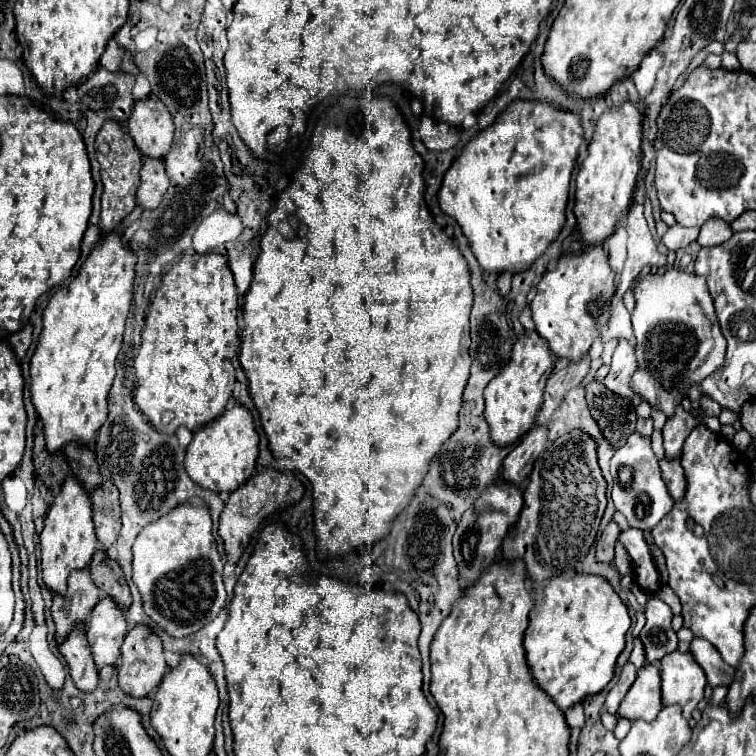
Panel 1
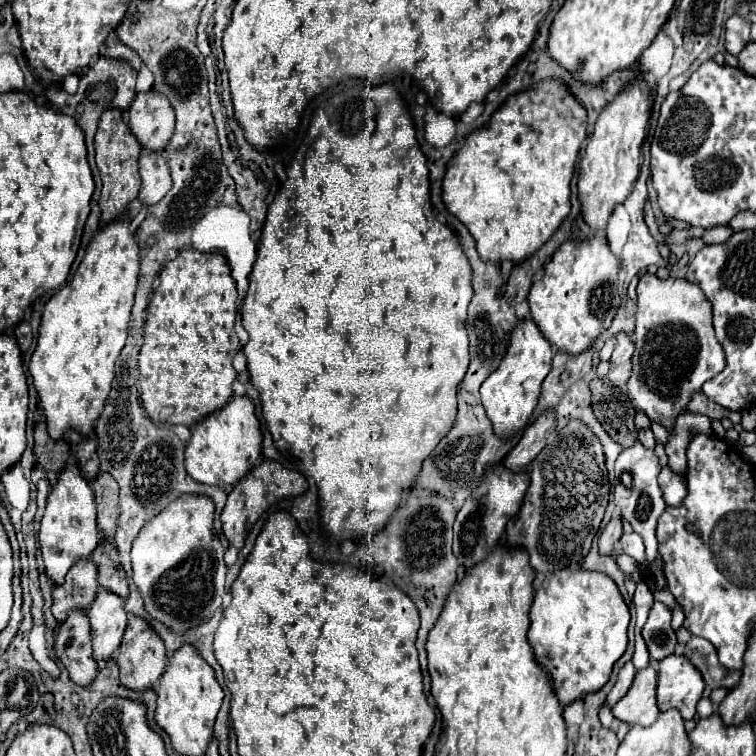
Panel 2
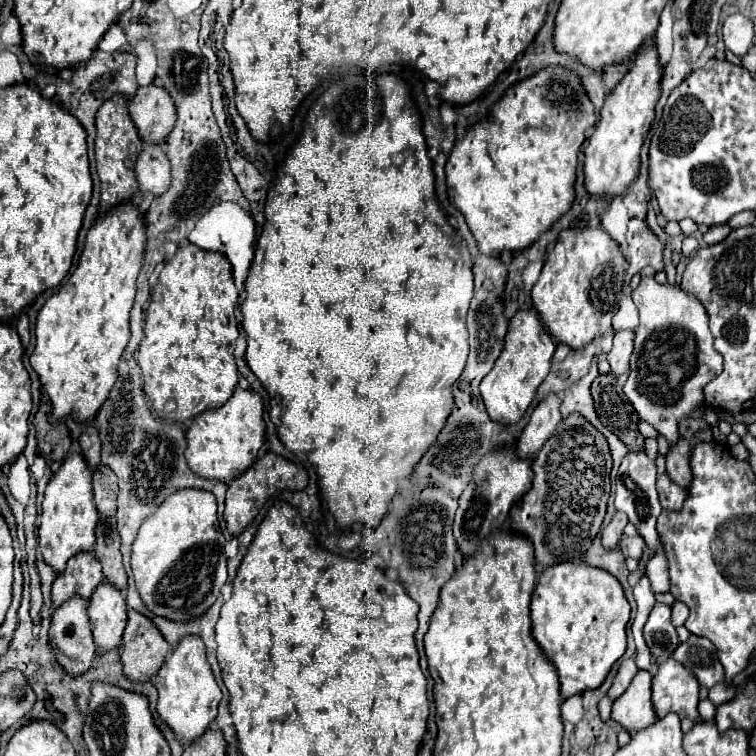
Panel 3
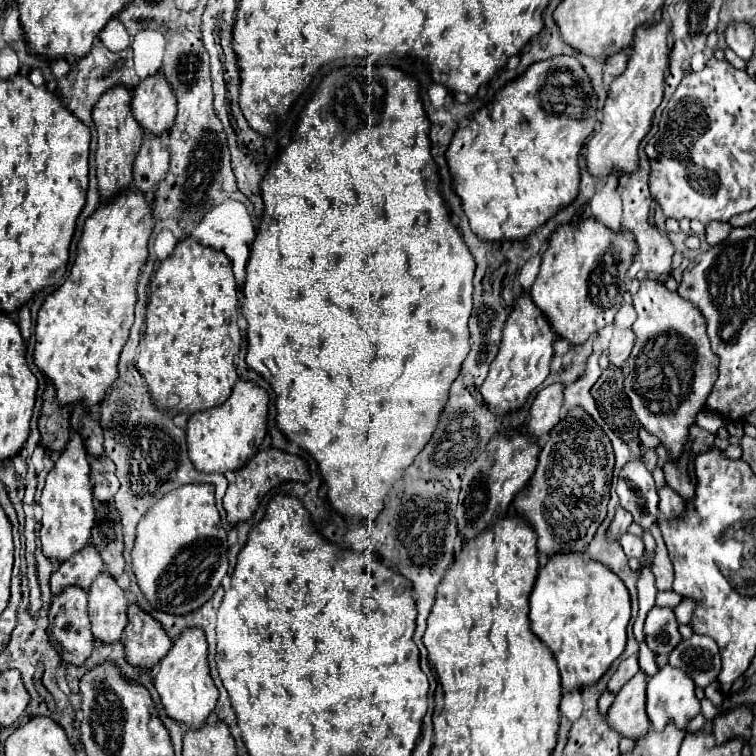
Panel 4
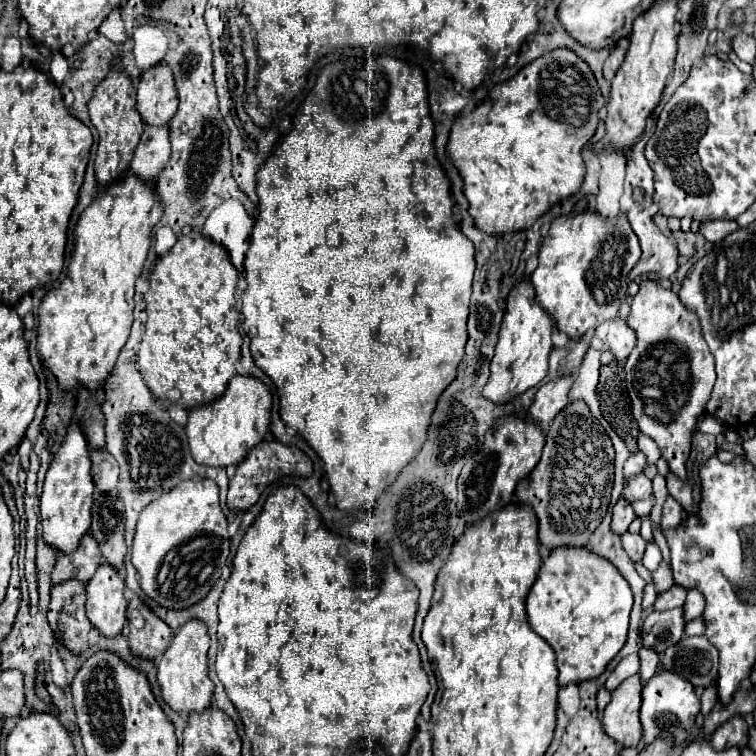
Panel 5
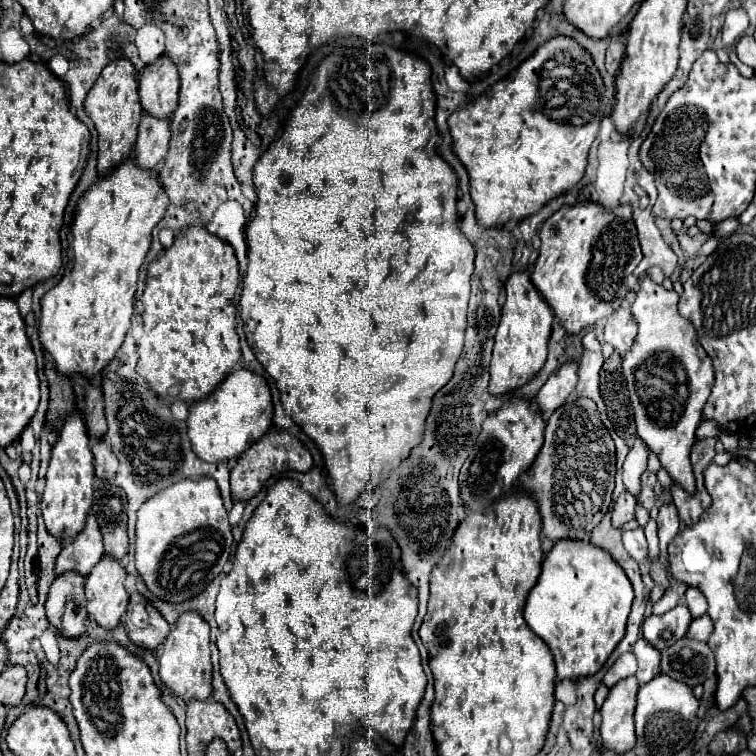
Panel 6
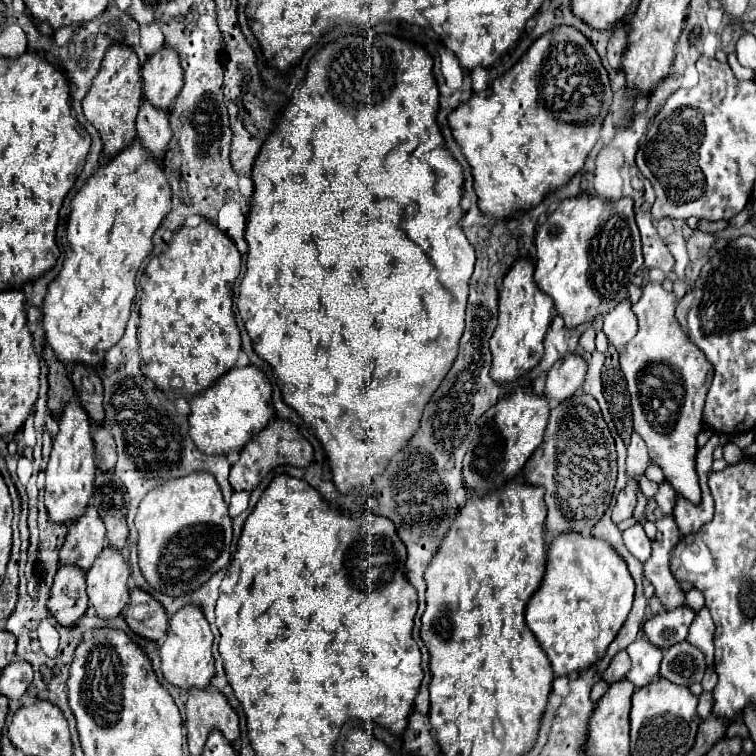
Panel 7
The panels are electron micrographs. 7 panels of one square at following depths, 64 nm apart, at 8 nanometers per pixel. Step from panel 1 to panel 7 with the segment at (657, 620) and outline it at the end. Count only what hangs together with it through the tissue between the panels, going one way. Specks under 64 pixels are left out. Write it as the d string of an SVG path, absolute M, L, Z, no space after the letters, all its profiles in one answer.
M690 606L674 608L670 612L662 612L650 618L644 624L644 632L654 646L668 650L670 646L686 640L688 628L694 622L694 618L696 618L696 612Z

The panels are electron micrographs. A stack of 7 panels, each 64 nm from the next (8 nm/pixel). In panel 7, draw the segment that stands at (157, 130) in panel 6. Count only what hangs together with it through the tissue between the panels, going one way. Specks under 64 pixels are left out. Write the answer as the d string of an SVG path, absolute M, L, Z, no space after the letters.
M142 98L140 112L136 118L136 132L138 132L138 138L142 140L142 146L146 146L152 152L152 156L162 158L172 138L168 112L164 112L162 108L156 108L146 98Z

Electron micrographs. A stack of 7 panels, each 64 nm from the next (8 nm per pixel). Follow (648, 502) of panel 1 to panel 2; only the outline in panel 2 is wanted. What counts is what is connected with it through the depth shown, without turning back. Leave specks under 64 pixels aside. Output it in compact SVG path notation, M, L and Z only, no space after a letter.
M640 442L624 448L624 452L616 460L616 474L618 482L614 486L614 502L616 508L622 512L622 516L632 524L634 532L642 536L646 544L646 562L651 563L658 558L658 540L656 540L656 522L660 514L664 512L666 504L662 500L662 492L658 488L658 474L660 474L660 464L658 458L652 450L646 450Z

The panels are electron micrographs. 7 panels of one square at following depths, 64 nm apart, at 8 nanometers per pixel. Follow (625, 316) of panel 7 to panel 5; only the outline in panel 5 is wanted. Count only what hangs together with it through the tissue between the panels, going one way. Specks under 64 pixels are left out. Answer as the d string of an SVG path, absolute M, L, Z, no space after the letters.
M620 316L612 318L608 324L610 324L610 330L608 330L608 336L606 336L608 338L608 348L612 350L616 360L624 362L628 358L630 350L634 348L634 340L636 340L634 330Z

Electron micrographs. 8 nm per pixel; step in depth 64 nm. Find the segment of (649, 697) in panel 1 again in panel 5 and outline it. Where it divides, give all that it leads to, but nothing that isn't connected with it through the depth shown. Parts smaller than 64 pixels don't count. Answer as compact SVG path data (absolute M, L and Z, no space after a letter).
M630 676L612 692L612 700L604 708L604 732L622 748L638 746L642 740L642 728L638 724L638 708L642 700L640 692L640 676Z

